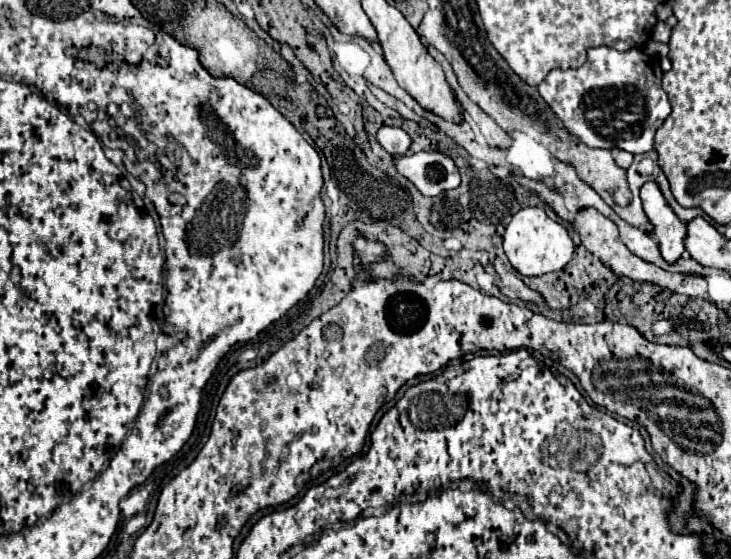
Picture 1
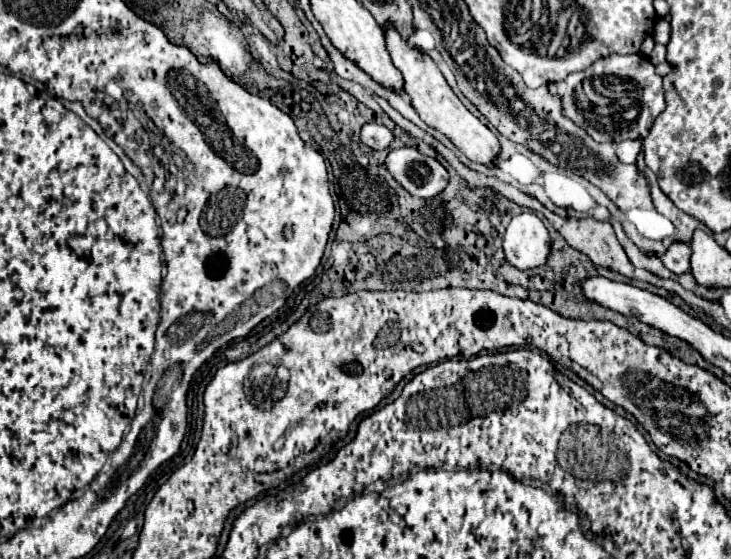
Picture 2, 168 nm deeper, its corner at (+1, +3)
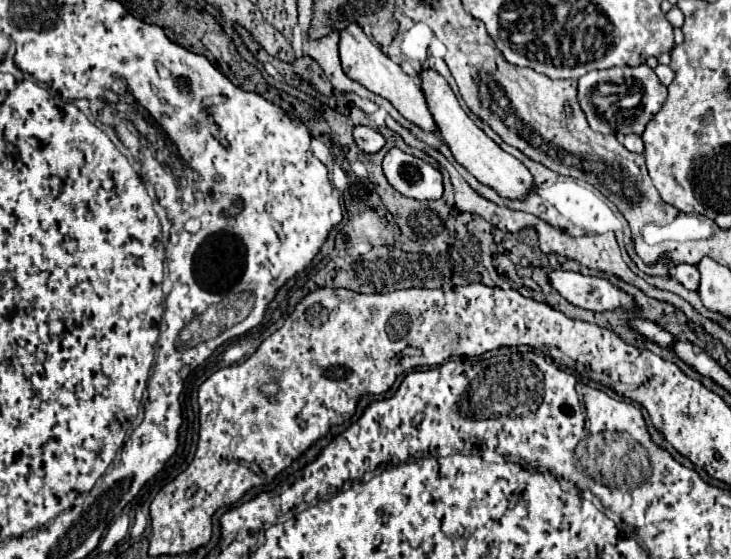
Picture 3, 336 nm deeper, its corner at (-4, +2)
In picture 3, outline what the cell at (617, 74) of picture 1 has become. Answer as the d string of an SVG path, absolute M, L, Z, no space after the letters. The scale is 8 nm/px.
M645 63L637 67L611 67L607 71L589 71L579 77L577 87L577 101L587 117L589 127L603 135L641 135L653 115L663 107L665 99L667 87Z

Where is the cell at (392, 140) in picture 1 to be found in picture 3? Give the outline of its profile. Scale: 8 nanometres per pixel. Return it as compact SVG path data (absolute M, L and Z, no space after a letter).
M355 127L353 137L355 137L357 147L363 149L365 153L377 153L385 145L385 137L377 129L371 129L371 127Z

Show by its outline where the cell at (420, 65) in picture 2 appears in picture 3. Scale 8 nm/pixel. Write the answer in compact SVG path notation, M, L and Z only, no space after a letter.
M423 69L423 71L419 71L417 77L421 81L421 91L423 91L427 107L435 119L435 125L437 125L443 141L449 145L453 157L469 173L473 173L483 185L493 187L499 195L511 197L511 199L521 199L521 195L525 195L525 191L529 191L529 187L533 187L533 177L529 175L529 171L525 171L525 167L513 155L505 153L491 137L487 137L483 133L483 129L479 129L469 119L469 115L461 109L455 93L451 91L451 87L443 75L439 75L435 69Z

